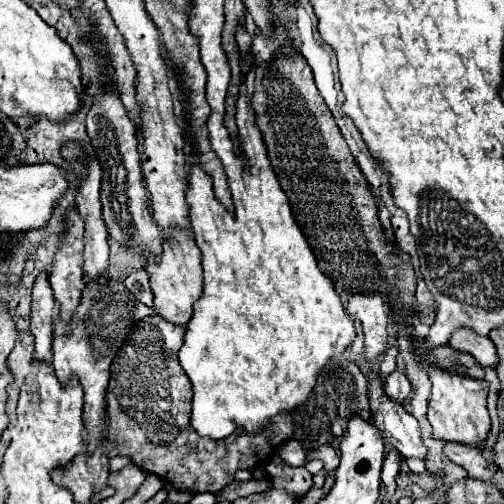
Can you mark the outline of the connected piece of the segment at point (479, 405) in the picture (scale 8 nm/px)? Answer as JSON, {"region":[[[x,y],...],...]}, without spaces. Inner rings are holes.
{"region":[[[429,369],[429,379],[433,389],[427,419],[433,427],[433,437],[471,447],[483,443],[491,431],[491,419],[487,411],[487,381],[445,373],[441,369]]]}

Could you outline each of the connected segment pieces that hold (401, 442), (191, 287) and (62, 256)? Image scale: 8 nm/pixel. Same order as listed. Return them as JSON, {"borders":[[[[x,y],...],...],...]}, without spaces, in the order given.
{"borders":[[[[373,369],[367,381],[369,381],[369,403],[373,411],[373,423],[381,429],[381,433],[403,457],[425,459],[427,447],[421,441],[417,419],[411,417],[403,409],[403,405],[399,405],[397,401],[391,401],[383,393],[379,371]]],[[[175,231],[171,235],[171,243],[163,243],[163,257],[159,261],[147,261],[145,271],[149,273],[151,291],[155,295],[155,315],[171,321],[173,325],[187,327],[193,317],[193,305],[201,297],[203,289],[203,273],[201,273],[201,251],[189,231]]],[[[69,213],[71,227],[61,237],[61,247],[55,255],[53,269],[49,275],[55,301],[59,305],[59,319],[69,323],[83,295],[83,219],[79,213]]]]}

